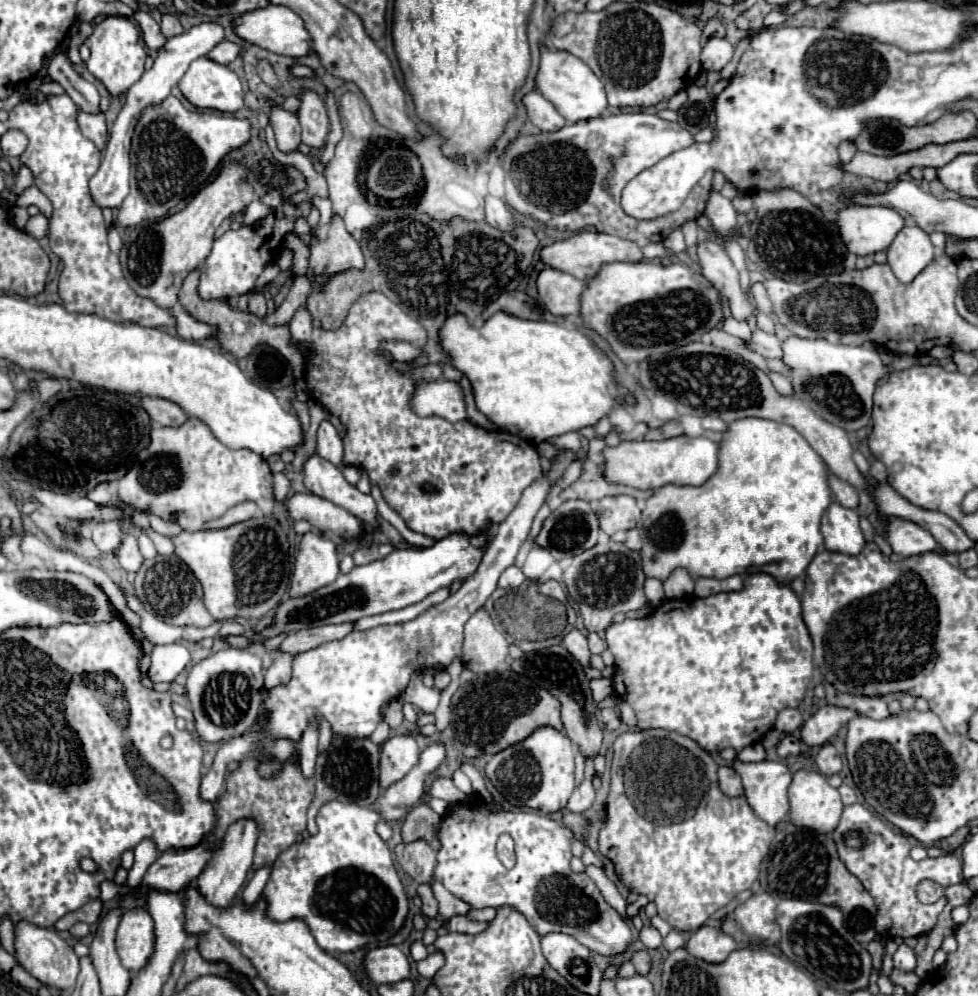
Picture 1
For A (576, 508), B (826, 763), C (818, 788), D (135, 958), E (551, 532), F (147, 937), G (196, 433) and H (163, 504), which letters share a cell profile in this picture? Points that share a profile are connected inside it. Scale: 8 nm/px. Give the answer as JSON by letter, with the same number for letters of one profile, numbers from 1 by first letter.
{"A":1,"B":2,"C":3,"D":4,"E":1,"F":4,"G":5,"H":5}

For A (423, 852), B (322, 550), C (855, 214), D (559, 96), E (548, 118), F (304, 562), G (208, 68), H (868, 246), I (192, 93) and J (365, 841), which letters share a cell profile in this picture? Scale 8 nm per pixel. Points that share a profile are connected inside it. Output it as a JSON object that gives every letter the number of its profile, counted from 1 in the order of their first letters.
{"A":1,"B":2,"C":3,"D":4,"E":5,"F":2,"G":6,"H":3,"I":6,"J":7}

